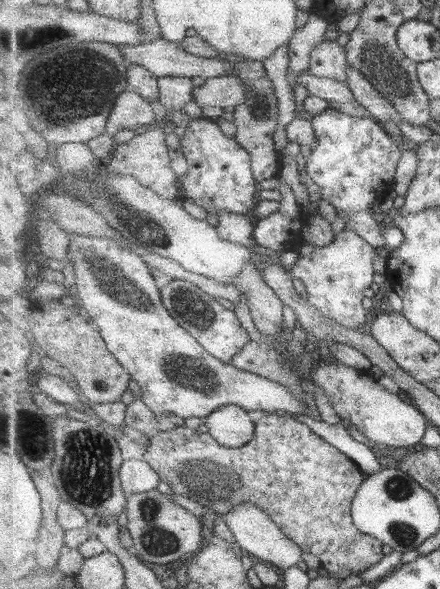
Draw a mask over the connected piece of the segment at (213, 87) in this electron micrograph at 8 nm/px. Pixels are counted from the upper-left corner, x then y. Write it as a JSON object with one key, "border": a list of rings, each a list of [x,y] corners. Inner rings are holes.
{"border":[[[234,75],[209,78],[193,90],[194,102],[200,108],[206,106],[237,107],[246,102],[246,81]]]}

